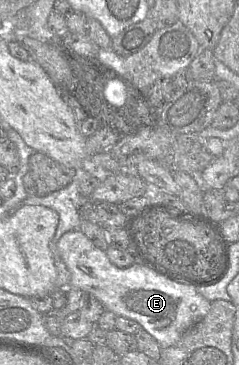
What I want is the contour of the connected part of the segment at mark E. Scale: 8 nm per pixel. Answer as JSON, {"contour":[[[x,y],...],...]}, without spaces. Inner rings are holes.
{"contour":[[[79,229],[64,233],[57,250],[70,272],[70,285],[92,294],[106,310],[136,321],[155,338],[161,349],[174,345],[210,311],[211,302],[198,291],[198,285],[183,284],[157,274],[135,261],[128,268],[111,263],[104,250],[96,247]]]}

